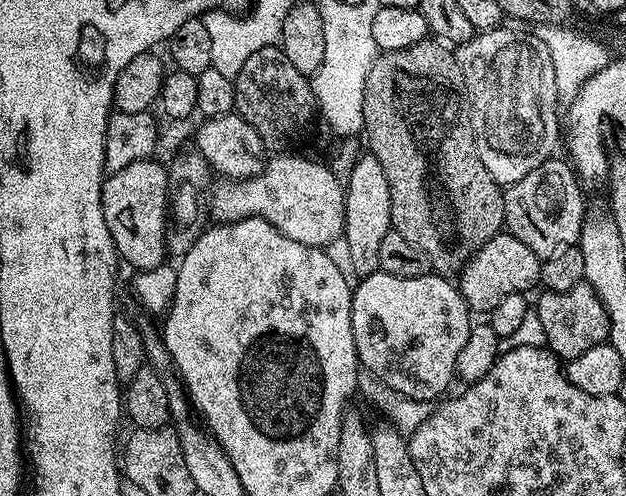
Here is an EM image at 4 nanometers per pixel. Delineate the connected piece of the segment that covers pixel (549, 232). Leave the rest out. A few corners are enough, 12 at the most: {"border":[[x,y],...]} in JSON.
{"border":[[554,155],[505,194],[504,228],[542,259],[578,244],[582,184]]}

